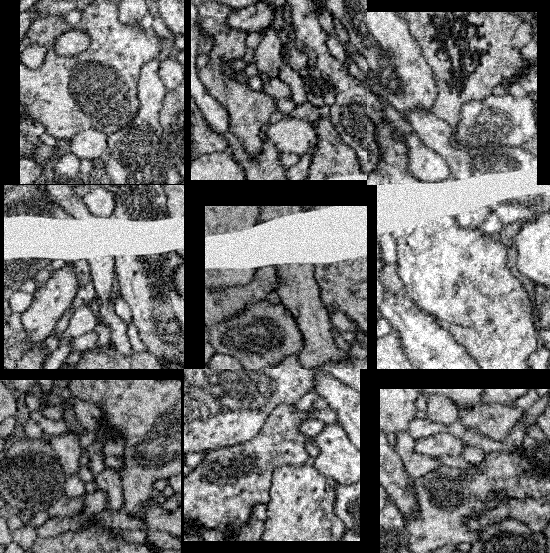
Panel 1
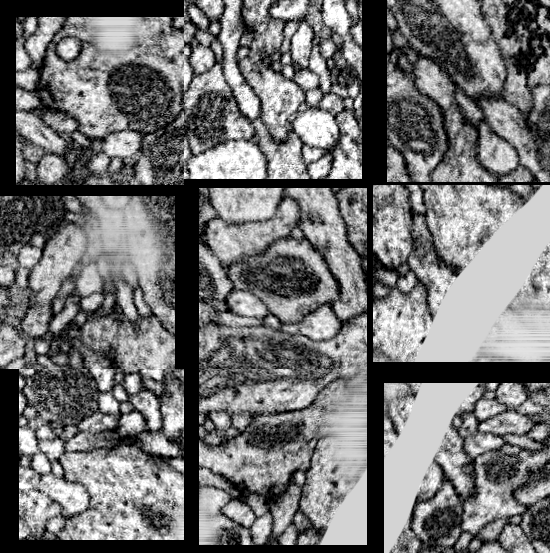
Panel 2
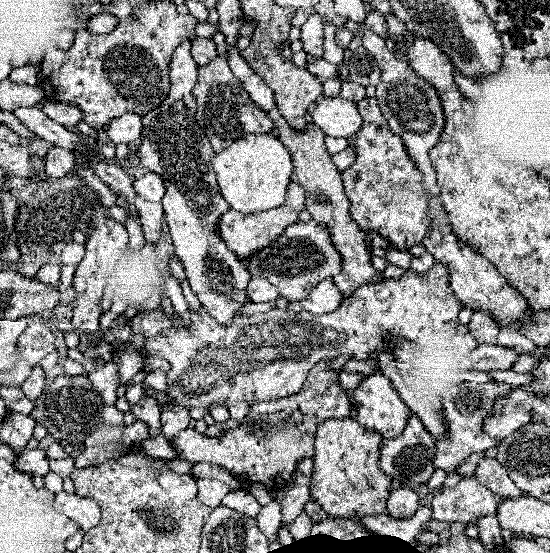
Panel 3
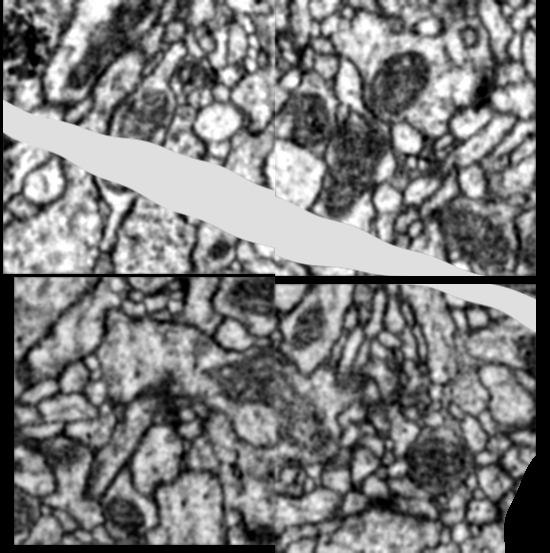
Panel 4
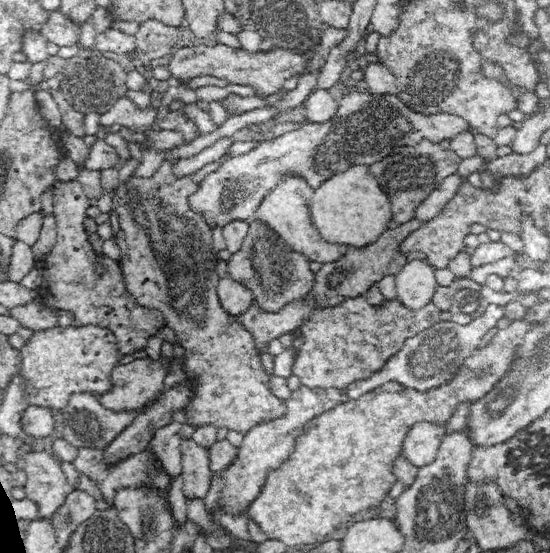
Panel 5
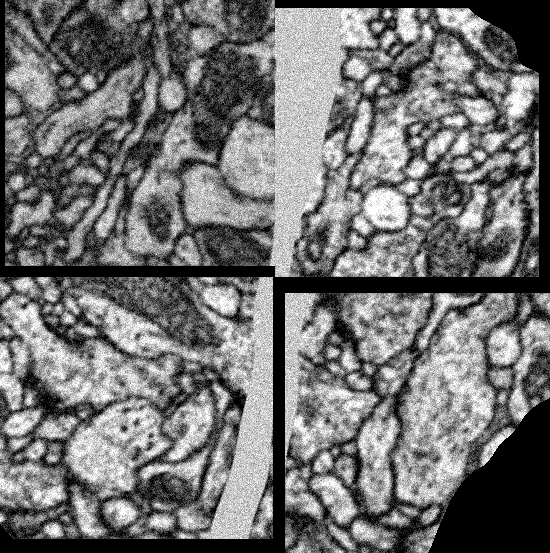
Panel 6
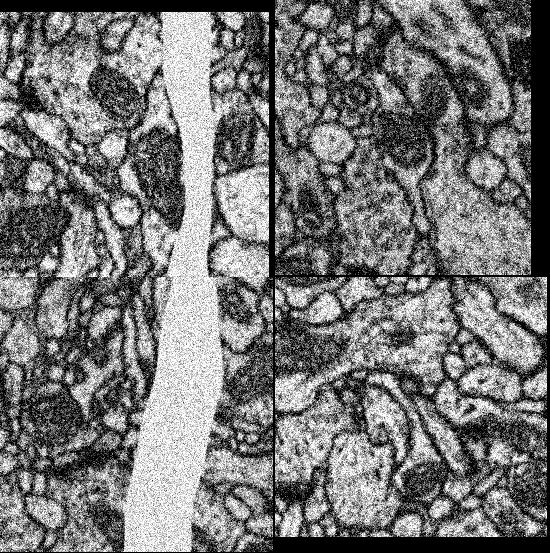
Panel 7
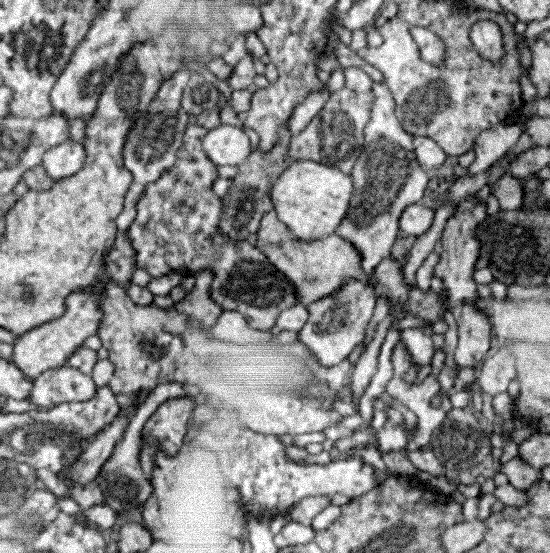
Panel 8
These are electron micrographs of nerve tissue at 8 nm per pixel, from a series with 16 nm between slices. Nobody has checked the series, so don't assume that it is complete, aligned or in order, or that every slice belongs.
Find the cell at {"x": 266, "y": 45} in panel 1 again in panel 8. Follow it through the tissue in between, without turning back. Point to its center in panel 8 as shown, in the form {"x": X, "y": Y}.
{"x": 242, "y": 78}

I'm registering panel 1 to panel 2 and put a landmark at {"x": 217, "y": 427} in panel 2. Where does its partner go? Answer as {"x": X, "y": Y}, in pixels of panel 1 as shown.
{"x": 176, "y": 491}

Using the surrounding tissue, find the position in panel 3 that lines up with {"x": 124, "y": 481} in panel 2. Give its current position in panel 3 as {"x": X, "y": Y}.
{"x": 129, "y": 491}

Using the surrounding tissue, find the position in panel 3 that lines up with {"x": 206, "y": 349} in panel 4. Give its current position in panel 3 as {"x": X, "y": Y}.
{"x": 351, "y": 311}

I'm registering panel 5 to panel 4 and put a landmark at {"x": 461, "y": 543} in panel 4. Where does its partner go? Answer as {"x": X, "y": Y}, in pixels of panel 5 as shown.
{"x": 6, "y": 72}

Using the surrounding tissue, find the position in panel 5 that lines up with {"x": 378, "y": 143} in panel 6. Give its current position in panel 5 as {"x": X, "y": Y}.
{"x": 444, "y": 223}

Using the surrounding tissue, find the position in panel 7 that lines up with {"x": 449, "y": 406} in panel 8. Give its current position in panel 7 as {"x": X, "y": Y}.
{"x": 65, "y": 380}

